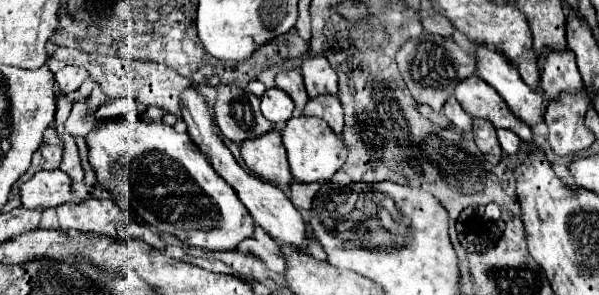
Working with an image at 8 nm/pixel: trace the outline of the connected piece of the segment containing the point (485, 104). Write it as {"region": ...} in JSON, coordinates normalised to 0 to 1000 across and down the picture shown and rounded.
{"region":[[[785,254],[785,261],[778,261],[778,268],[771,268],[765,288],[761,288],[761,308],[758,308],[758,322],[761,322],[761,336],[765,336],[765,349],[771,356],[771,369],[785,390],[785,397],[791,397],[791,403],[811,403],[811,410],[818,410],[831,444],[831,478],[835,478],[835,492],[838,492],[838,505],[841,505],[841,519],[845,525],[851,525],[851,532],[861,532],[865,525],[865,492],[868,492],[868,471],[871,478],[888,478],[888,437],[885,437],[885,424],[878,424],[871,403],[865,403],[851,369],[848,369],[848,356],[845,356],[845,342],[831,322],[831,308],[825,302],[825,295],[818,295],[811,275],[805,275],[798,254]]]}

